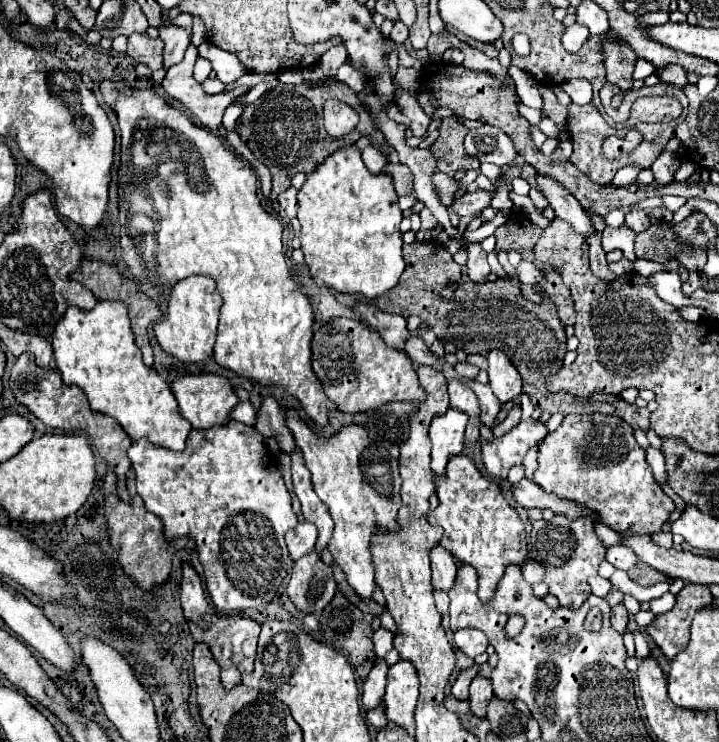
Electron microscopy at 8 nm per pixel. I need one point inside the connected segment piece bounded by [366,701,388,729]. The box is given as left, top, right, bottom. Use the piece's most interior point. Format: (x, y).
(376, 716)

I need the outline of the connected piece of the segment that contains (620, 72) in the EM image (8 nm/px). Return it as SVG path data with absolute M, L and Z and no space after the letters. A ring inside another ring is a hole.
M608 41L604 43L604 63L606 71L610 73L610 83L616 85L622 93L632 89L632 73L636 65L636 53L622 41Z

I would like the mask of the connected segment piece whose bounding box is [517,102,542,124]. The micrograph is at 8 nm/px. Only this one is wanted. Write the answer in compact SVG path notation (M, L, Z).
M518 103L518 111L530 124L540 124L541 121L541 110L529 108L523 103Z

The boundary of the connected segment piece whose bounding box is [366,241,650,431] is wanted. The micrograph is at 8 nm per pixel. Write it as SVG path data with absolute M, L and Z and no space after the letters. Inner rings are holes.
M438 241L430 243L410 243L404 245L404 261L406 269L400 275L400 281L392 291L386 291L384 295L376 299L366 299L368 303L376 303L380 311L384 313L396 313L396 315L418 315L422 321L430 325L430 329L436 333L436 337L446 343L454 341L458 349L464 349L470 353L486 355L492 349L504 351L512 365L518 369L524 381L524 393L530 395L532 403L548 413L604 413L604 415L616 415L630 423L632 427L648 429L648 409L636 407L626 403L620 395L604 395L594 393L592 397L580 399L566 391L552 393L546 387L548 375L556 373L564 365L566 355L566 333L564 325L558 319L556 305L552 301L542 301L542 305L530 303L520 293L520 283L514 277L502 277L494 283L472 283L462 265L456 265L452 255L440 247ZM448 281L458 281L460 291L454 297L454 301L444 301L440 297L440 291L448 285Z

